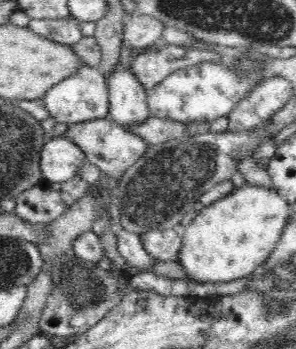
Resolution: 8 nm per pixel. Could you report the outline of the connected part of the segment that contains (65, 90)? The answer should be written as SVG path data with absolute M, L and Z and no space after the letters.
M84 66L78 73L58 82L44 95L44 105L56 123L77 124L88 120L104 119L109 116L110 96L108 96L106 76L101 70Z

